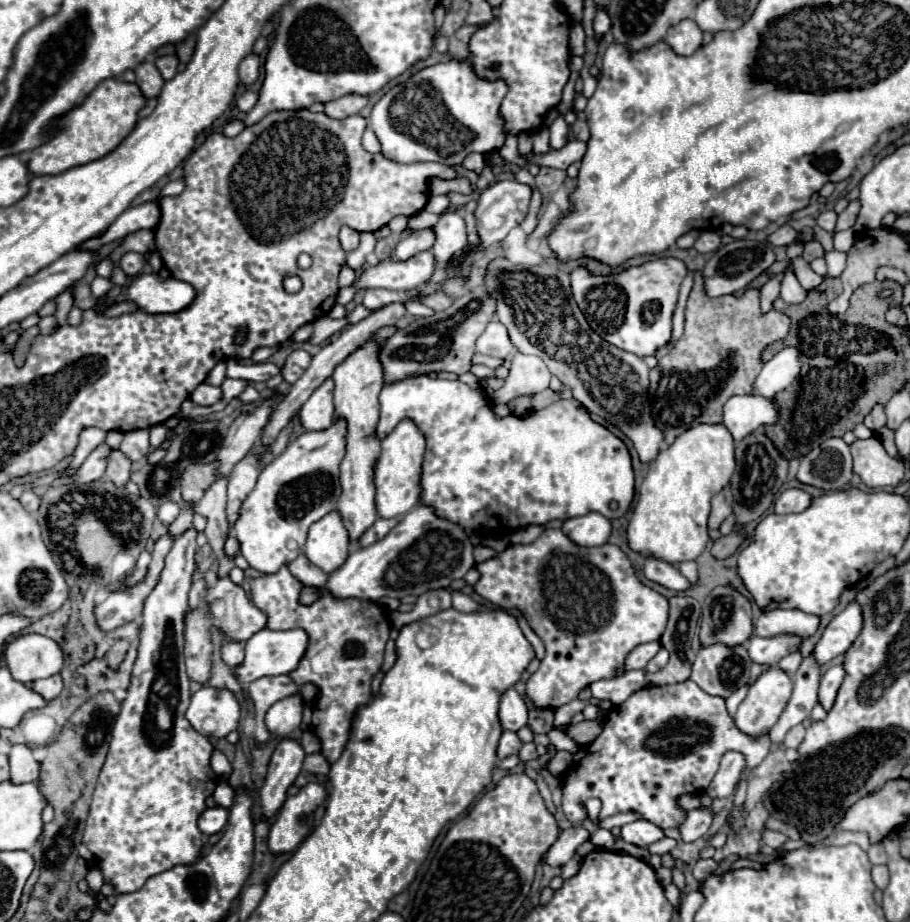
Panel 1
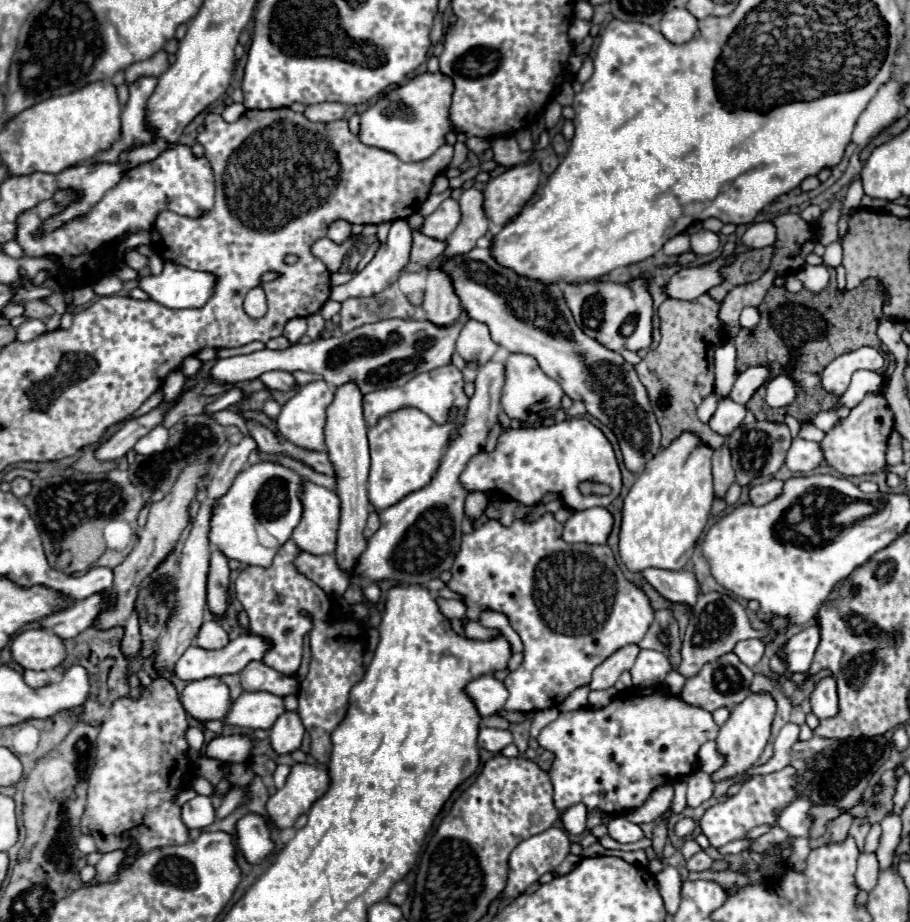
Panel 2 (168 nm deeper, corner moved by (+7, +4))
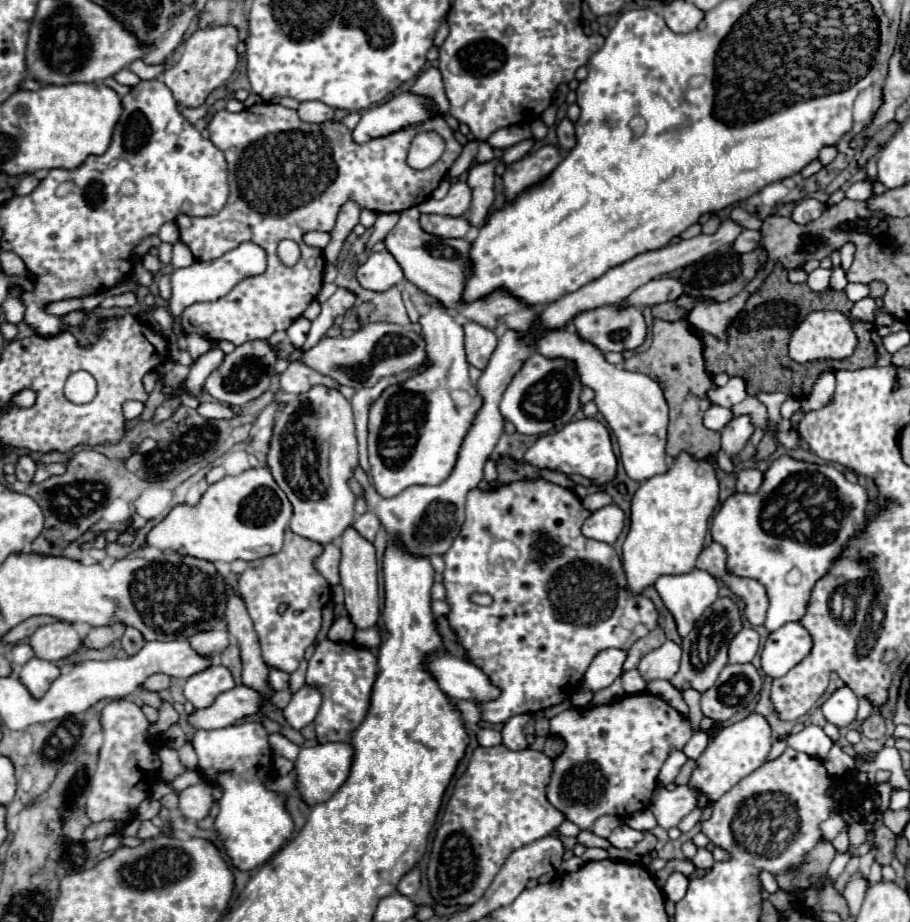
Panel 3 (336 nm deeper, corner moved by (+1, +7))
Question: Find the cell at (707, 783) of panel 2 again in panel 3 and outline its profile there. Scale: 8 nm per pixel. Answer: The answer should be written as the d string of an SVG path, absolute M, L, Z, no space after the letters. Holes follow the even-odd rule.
M662 785L656 787L650 811L654 813L660 827L670 829L680 823L696 807L696 793L686 785L676 785L674 789L666 789Z

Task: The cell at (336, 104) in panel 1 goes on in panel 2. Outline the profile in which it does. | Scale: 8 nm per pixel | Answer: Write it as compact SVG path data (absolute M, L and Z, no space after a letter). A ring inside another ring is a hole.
M322 102L322 104L308 106L304 116L308 116L308 120L312 122L332 122L332 120L344 118L344 112L346 112L346 106L340 102Z

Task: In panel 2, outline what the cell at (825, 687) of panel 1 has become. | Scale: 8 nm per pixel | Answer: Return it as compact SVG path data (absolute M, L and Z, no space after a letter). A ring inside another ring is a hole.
M832 676L822 678L810 694L812 712L824 720L838 712L838 698L836 698L836 680Z

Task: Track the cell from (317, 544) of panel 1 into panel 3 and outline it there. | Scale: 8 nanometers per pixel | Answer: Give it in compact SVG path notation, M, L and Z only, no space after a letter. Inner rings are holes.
M322 385L284 405L274 421L266 465L292 503L290 529L318 543L330 543L354 523L354 493L348 481L358 465L358 441L350 401Z

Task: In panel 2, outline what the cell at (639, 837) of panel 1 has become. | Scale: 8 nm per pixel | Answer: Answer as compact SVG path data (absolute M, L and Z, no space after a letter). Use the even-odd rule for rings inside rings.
M612 816L610 824L608 824L608 834L618 842L636 842L636 840L644 838L642 828L634 822L626 820L624 816Z

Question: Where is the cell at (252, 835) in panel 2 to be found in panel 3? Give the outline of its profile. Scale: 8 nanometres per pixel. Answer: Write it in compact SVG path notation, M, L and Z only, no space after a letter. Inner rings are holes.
M242 721L224 729L196 731L192 747L198 755L200 775L222 789L218 801L220 813L214 819L214 829L232 865L240 871L250 871L266 863L294 831L294 821L286 809L286 795L274 793L266 787L266 781L272 777L268 731L262 723Z

